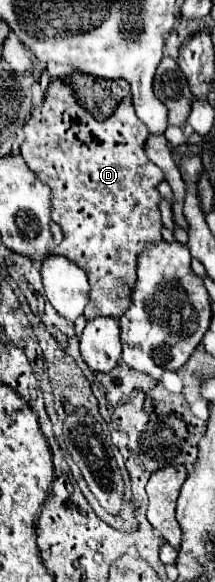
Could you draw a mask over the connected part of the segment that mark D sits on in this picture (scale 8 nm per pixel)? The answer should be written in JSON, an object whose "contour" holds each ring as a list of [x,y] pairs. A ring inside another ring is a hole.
{"contour":[[[53,78],[51,84],[49,84],[49,90],[45,94],[45,102],[35,108],[25,124],[25,142],[21,144],[21,156],[23,160],[27,162],[29,170],[35,172],[35,176],[45,182],[49,188],[51,188],[51,218],[53,222],[57,222],[61,228],[63,228],[63,242],[59,246],[55,246],[51,250],[51,256],[65,256],[67,260],[71,260],[73,264],[77,264],[81,270],[87,272],[87,278],[89,278],[89,286],[91,286],[91,292],[89,292],[89,304],[87,304],[87,310],[85,310],[85,318],[87,320],[93,320],[97,316],[111,316],[111,318],[121,318],[125,314],[125,310],[129,308],[131,304],[131,296],[133,296],[133,288],[135,288],[135,282],[137,282],[137,276],[135,276],[135,270],[137,270],[137,260],[141,254],[147,252],[149,244],[151,242],[161,242],[161,214],[159,214],[159,192],[157,192],[157,184],[163,180],[163,172],[159,166],[155,166],[143,152],[143,142],[145,138],[149,136],[149,130],[147,126],[143,126],[143,122],[139,122],[139,118],[135,116],[135,110],[133,110],[133,104],[131,104],[131,98],[125,98],[121,100],[121,104],[117,106],[117,110],[103,122],[97,122],[85,108],[81,108],[75,98],[73,98],[73,90],[65,84],[61,84],[59,78]]]}

